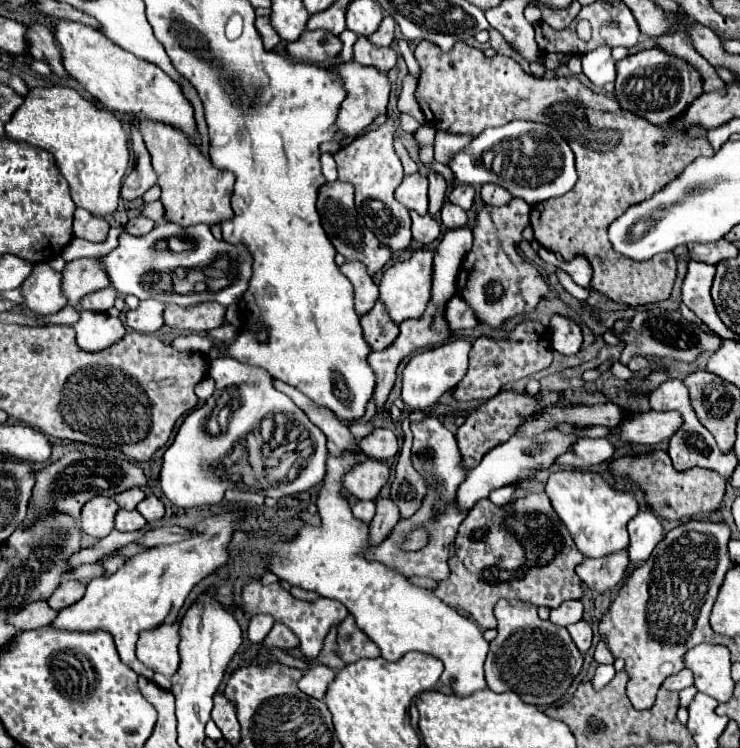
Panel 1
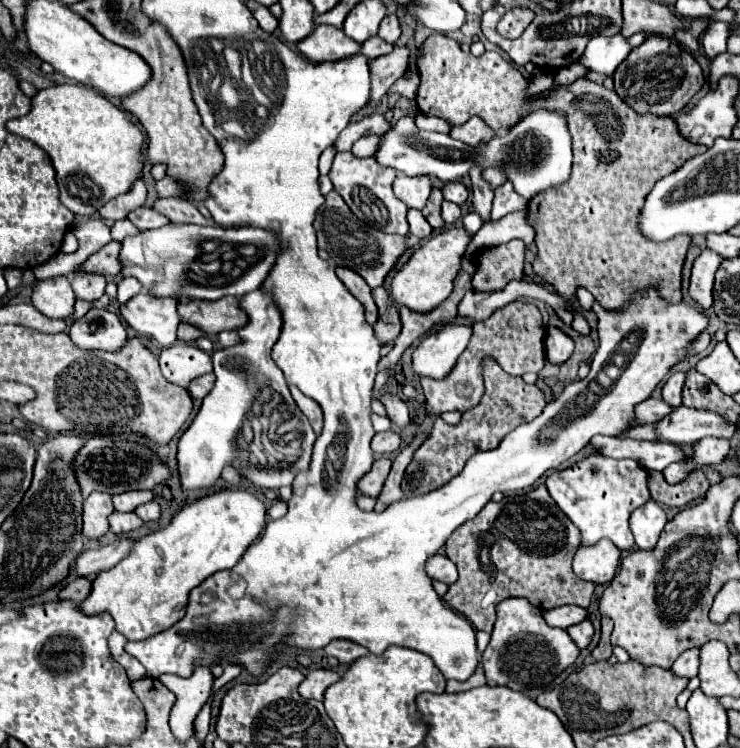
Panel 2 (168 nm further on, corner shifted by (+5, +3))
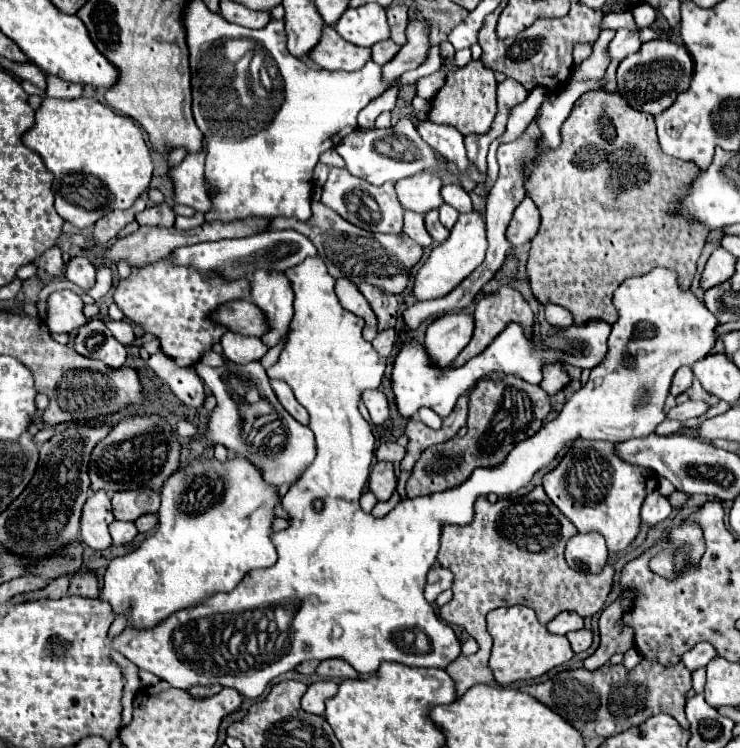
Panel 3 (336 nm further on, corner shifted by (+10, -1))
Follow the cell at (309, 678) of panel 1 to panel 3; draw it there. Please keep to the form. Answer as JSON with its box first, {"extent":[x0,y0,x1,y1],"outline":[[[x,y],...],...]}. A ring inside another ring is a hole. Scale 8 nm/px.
{"extent":[301,680,337,716],"outline":[[[317,680],[313,684],[309,684],[307,692],[301,698],[301,708],[311,712],[311,714],[319,714],[323,716],[325,712],[325,700],[335,696],[337,692],[337,684],[333,680]]]}

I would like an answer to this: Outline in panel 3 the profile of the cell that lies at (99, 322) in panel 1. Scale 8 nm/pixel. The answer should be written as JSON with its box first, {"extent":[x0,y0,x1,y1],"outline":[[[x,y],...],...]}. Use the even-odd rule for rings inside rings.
{"extent":[73,318,127,368],"outline":[[[93,318],[85,326],[81,326],[73,340],[73,346],[81,356],[97,358],[113,368],[123,366],[127,358],[125,346],[115,340],[101,318]]]}

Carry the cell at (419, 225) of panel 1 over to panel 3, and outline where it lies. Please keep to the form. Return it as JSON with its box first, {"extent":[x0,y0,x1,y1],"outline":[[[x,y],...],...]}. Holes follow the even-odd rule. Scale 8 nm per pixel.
{"extent":[403,212,433,248],"outline":[[[405,212],[405,226],[403,226],[403,232],[415,240],[419,246],[427,248],[433,244],[433,238],[427,234],[425,230],[425,224],[423,224],[423,214],[417,214],[417,212]]]}

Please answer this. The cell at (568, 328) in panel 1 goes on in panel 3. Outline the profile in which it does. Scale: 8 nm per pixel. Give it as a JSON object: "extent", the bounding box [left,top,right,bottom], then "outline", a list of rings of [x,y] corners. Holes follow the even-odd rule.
{"extent":[541,362,569,394],"outline":[[[549,362],[549,366],[545,366],[545,374],[543,374],[543,380],[541,380],[541,388],[547,392],[547,394],[555,394],[559,392],[565,384],[569,382],[569,376],[565,374],[563,366],[559,362]]]}

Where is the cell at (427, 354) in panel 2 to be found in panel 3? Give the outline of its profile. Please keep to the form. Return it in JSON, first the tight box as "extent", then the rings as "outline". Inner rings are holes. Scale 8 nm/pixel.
{"extent":[425,312,473,368],"outline":[[[451,312],[433,320],[425,334],[425,352],[433,368],[445,368],[469,344],[473,336],[473,316]]]}

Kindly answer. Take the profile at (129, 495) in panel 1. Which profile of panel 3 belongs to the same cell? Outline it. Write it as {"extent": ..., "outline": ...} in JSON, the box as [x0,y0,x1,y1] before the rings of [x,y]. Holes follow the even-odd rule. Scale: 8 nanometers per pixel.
{"extent":[113,490,159,520],"outline":[[[129,490],[113,494],[113,514],[117,520],[129,520],[159,510],[159,492],[155,490]]]}

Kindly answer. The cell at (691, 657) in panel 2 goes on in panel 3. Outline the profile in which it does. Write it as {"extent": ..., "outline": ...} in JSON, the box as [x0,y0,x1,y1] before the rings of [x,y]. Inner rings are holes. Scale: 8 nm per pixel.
{"extent":[681,642,717,672],"outline":[[[699,642],[697,646],[693,646],[689,652],[685,652],[681,656],[681,662],[685,664],[687,670],[693,672],[693,670],[697,670],[701,666],[707,666],[707,662],[711,658],[715,658],[715,656],[717,656],[717,652],[715,652],[715,648],[709,642]]]}

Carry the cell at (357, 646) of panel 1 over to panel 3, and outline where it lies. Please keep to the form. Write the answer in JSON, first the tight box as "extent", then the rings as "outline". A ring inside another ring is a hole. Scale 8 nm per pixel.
{"extent":[317,658,359,678],"outline":[[[333,658],[323,660],[319,664],[319,668],[317,668],[317,674],[319,676],[327,676],[327,678],[359,678],[357,672],[341,658],[337,658],[337,660],[333,660]]]}

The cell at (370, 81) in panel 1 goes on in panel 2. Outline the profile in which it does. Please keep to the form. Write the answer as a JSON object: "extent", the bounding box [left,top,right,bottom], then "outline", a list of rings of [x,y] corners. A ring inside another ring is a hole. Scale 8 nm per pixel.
{"extent":[370,48,410,102],"outline":[[[394,48],[390,54],[380,56],[370,62],[370,78],[372,78],[372,102],[378,102],[388,88],[404,76],[408,70],[408,56],[410,50],[404,48]]]}

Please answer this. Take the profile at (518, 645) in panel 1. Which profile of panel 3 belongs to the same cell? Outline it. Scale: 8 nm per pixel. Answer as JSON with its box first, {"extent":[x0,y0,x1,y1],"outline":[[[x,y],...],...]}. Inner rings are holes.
{"extent":[487,606,573,686],"outline":[[[525,606],[497,608],[487,614],[487,630],[493,636],[493,650],[489,668],[497,686],[509,686],[517,680],[533,680],[543,676],[555,666],[561,666],[573,658],[573,650],[565,636],[549,634],[547,628],[537,620],[535,610]]]}

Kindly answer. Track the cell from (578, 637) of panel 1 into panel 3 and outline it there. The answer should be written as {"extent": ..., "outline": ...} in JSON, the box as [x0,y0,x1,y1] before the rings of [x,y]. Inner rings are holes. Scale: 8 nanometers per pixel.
{"extent":[567,628,593,652],"outline":[[[587,628],[567,634],[567,640],[571,642],[573,652],[583,652],[583,650],[587,650],[587,648],[591,646],[591,638],[593,638],[593,634],[591,634],[591,630],[587,630]]]}

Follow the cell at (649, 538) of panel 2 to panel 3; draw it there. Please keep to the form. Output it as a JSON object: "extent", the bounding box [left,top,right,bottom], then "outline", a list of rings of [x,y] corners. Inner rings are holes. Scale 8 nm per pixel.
{"extent":[641,492,671,526],"outline":[[[651,492],[641,508],[641,524],[647,526],[657,526],[659,522],[663,522],[667,516],[671,514],[671,504],[665,496],[661,496],[659,492]]]}

